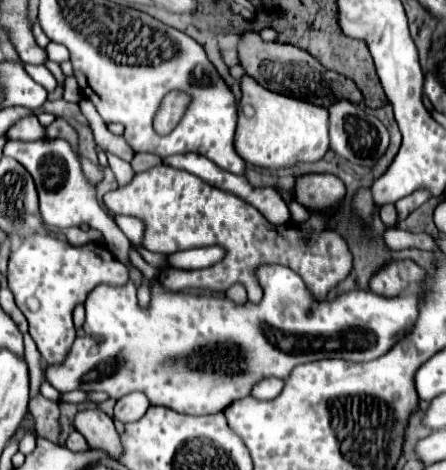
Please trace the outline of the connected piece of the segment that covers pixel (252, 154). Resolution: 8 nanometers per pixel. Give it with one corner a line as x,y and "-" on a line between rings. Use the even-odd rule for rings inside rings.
248,75
240,79
240,89
242,99
238,107
234,147
244,161
258,167
290,167
294,163
322,159
328,151
328,109
268,91
-
246,103
254,107
254,117
242,113
242,105

